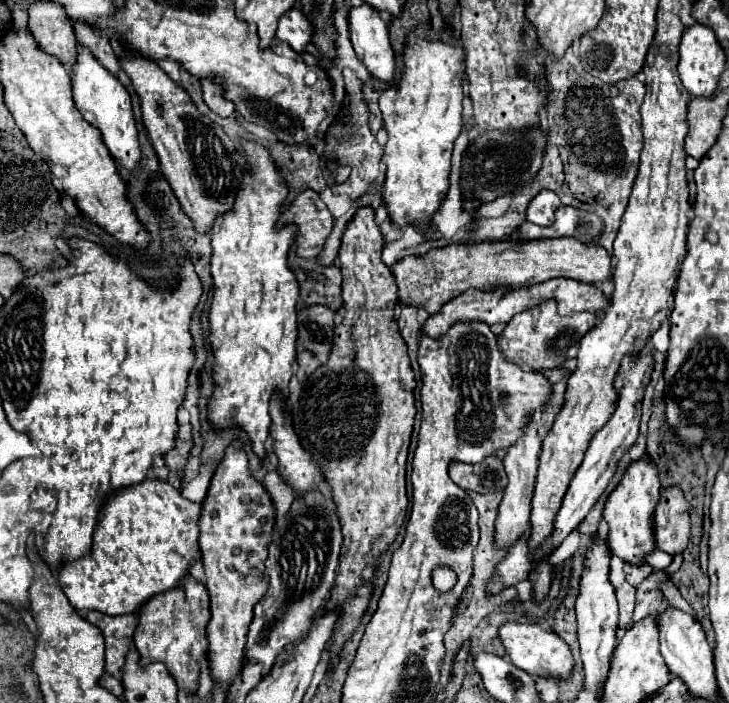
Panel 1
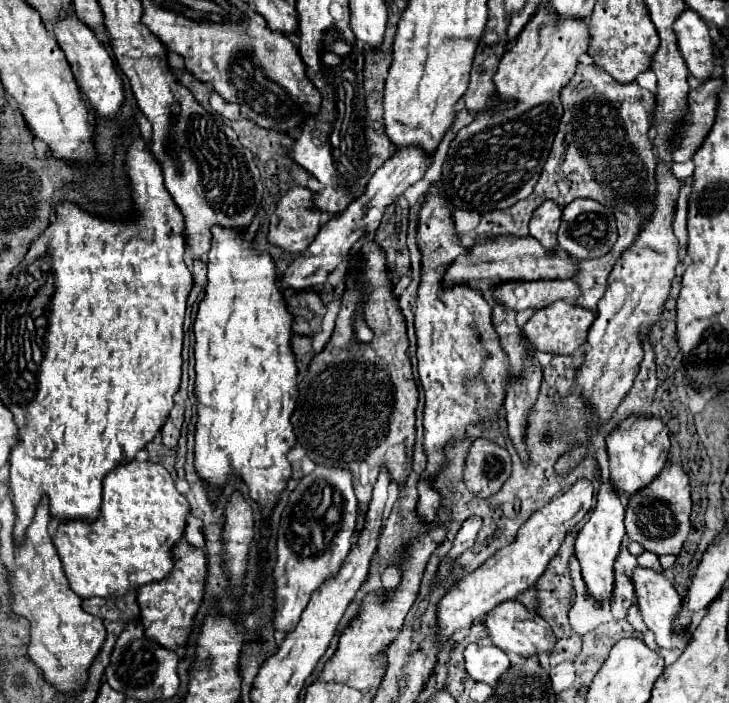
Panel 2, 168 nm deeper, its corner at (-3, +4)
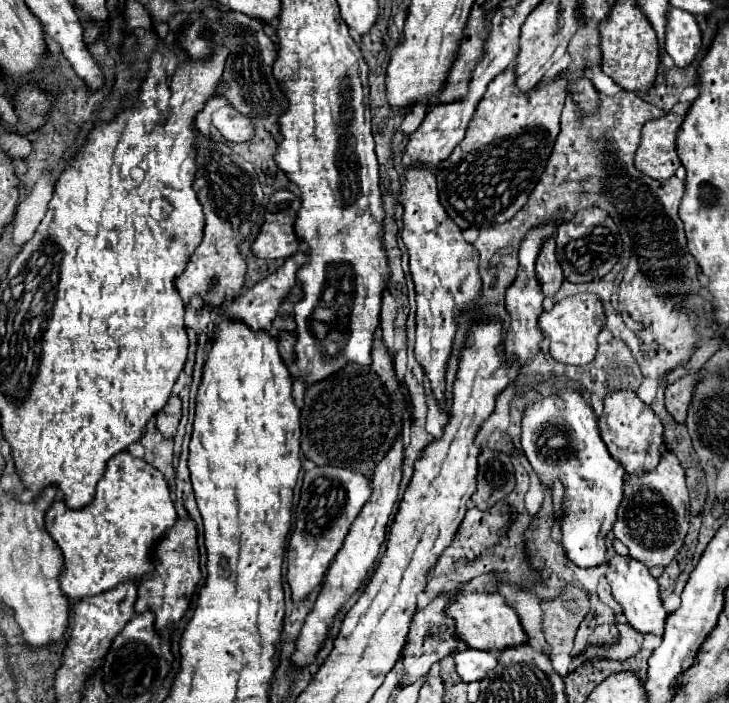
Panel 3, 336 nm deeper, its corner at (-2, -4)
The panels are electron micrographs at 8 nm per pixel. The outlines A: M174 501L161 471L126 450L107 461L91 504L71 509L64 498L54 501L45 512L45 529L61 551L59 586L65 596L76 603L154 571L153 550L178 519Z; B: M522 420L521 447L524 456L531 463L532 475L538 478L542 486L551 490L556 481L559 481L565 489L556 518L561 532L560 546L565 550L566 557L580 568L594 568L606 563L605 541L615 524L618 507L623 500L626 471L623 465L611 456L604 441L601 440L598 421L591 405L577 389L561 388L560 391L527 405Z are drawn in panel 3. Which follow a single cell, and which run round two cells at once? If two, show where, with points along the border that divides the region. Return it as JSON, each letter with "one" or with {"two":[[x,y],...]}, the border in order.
{"A":"one","B":"one"}

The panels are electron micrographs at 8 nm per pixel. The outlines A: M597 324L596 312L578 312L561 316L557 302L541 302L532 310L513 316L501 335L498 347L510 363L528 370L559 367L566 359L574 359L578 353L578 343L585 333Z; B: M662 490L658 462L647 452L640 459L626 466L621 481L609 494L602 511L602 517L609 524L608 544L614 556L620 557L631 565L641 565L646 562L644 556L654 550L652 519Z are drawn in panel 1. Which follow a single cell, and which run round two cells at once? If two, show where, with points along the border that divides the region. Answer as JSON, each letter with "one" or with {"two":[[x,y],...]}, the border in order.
{"A":"one","B":"one"}

